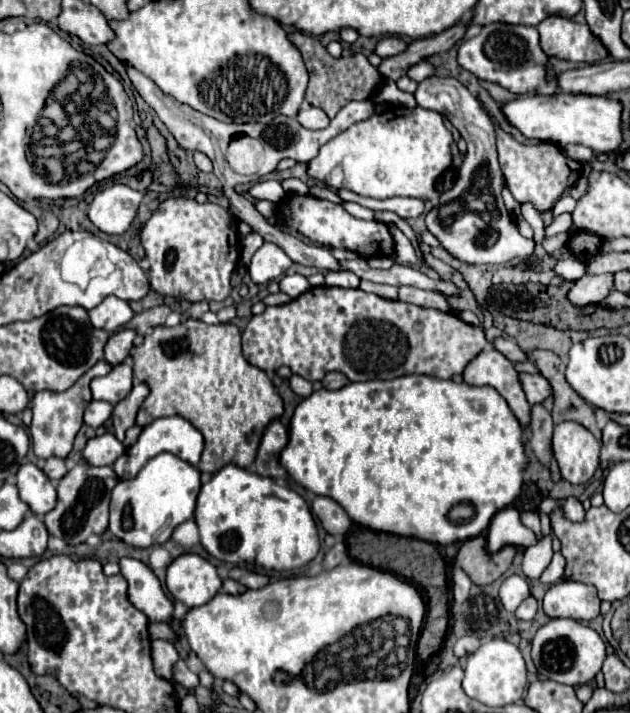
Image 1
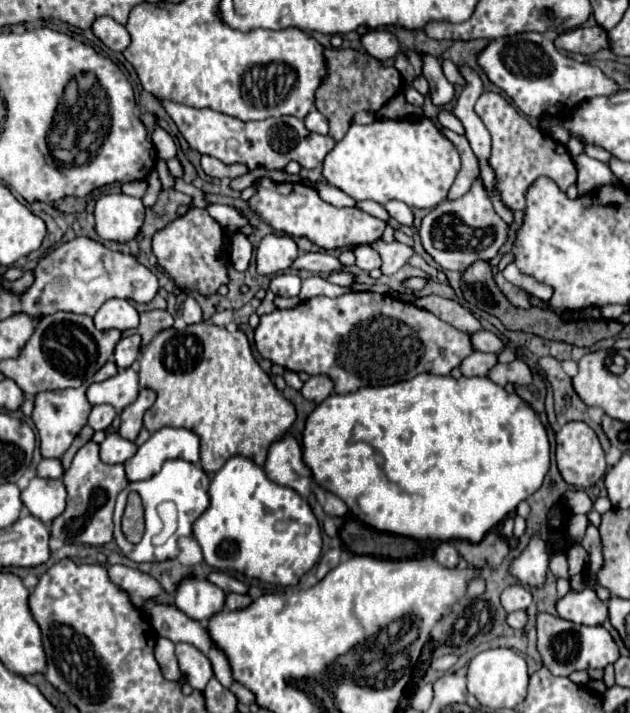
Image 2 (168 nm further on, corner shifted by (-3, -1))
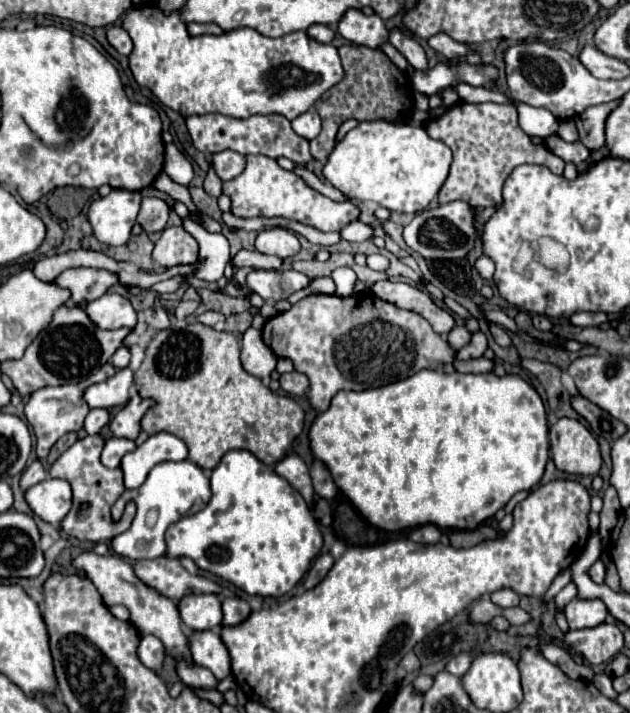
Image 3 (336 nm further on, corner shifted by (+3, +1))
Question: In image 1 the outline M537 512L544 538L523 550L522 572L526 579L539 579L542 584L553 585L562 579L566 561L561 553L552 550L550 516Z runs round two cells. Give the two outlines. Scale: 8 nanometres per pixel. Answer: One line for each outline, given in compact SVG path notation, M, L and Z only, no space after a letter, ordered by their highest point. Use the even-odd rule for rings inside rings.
M537 512L541 522L540 530L542 530L544 538L523 550L523 561L521 564L523 568L522 572L526 579L540 578L554 556L550 540L550 531L552 529L550 516L545 514L545 512Z
M554 553L545 571L538 578L542 584L553 585L562 579L565 569L565 557L561 553Z

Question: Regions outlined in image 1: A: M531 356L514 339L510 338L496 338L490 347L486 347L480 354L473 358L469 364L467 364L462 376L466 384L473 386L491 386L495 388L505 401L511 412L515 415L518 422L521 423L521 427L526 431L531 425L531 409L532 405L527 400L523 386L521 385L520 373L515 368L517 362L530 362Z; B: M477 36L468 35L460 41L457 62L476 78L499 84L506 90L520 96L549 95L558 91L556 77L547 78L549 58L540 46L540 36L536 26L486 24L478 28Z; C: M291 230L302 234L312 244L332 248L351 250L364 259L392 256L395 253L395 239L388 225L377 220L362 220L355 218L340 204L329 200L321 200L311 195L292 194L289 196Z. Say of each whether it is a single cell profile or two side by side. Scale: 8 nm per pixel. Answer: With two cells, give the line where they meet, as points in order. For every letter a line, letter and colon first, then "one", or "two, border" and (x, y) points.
A: two, border (490, 346), (498, 349), (514, 363)
B: one
C: one

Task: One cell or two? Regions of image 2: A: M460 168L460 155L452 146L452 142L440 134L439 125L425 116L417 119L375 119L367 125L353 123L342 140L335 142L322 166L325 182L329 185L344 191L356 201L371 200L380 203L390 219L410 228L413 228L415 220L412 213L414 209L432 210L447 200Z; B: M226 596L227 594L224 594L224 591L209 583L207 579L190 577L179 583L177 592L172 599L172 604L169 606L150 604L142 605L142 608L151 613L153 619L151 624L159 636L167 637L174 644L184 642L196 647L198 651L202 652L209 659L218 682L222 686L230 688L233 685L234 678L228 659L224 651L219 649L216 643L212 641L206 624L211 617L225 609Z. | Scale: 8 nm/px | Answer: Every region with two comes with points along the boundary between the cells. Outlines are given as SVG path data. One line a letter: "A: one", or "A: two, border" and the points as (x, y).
A: two, border (383, 206), (389, 200), (395, 199), (404, 202), (412, 210)
B: two, border (172, 604), (188, 617), (205, 623)

